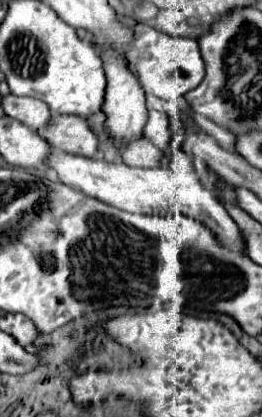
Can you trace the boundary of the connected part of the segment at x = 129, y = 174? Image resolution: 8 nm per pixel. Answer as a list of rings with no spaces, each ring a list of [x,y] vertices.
[[[53,153],[47,161],[47,167],[49,173],[57,177],[57,181],[71,187],[79,187],[85,195],[95,197],[107,205],[119,207],[129,213],[141,213],[141,215],[171,215],[173,211],[179,209],[185,217],[191,217],[207,225],[211,233],[219,235],[219,239],[227,243],[227,247],[239,247],[237,223],[229,217],[227,209],[215,199],[215,195],[211,195],[211,191],[199,183],[189,159],[185,159],[185,163],[177,159],[171,165],[161,165],[161,169],[155,167],[151,171],[141,167],[129,167],[121,161],[107,163],[103,159],[87,159],[79,155]]]

